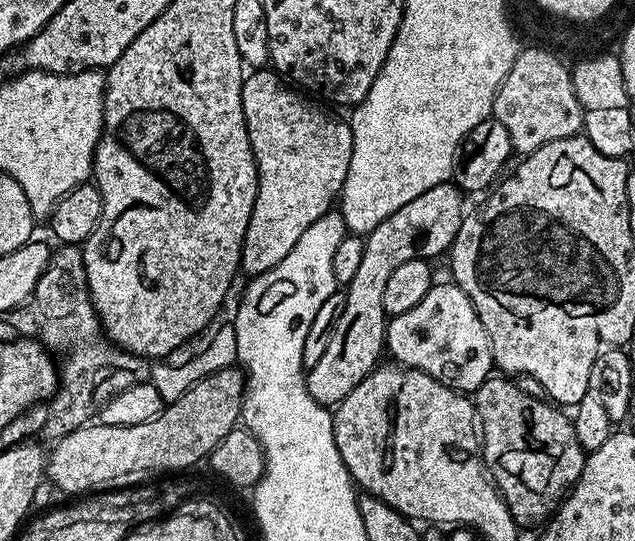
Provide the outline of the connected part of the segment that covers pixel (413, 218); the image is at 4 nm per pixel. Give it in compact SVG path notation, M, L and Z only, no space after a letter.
M445 182L426 190L426 194L418 194L418 198L413 198L402 206L402 210L394 210L386 222L374 226L372 232L367 233L364 249L362 250L362 263L358 265L358 270L354 273L354 278L346 286L346 294L343 293L344 309L342 318L338 318L338 326L334 326L334 335L330 337L330 343L326 345L326 354L314 362L314 366L307 369L308 389L310 398L314 402L325 406L338 406L358 386L358 382L366 379L372 371L381 363L380 355L383 357L386 352L386 337L388 334L389 317L384 315L382 306L382 293L386 290L386 278L402 266L402 262L411 260L431 261L432 256L440 256L451 249L454 238L458 234L461 222L466 215L464 208L465 197L462 195L455 183Z

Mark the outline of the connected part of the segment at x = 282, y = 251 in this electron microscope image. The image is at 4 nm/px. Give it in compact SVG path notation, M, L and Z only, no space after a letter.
M260 68L257 72L249 71L242 86L242 114L246 118L246 130L250 134L250 146L258 174L258 194L250 222L246 226L246 238L240 255L241 269L248 276L260 275L273 269L290 254L294 243L318 218L333 211L350 170L352 153L352 126L347 119L335 120L322 109L307 104L299 91L289 87L275 71L265 68Z

